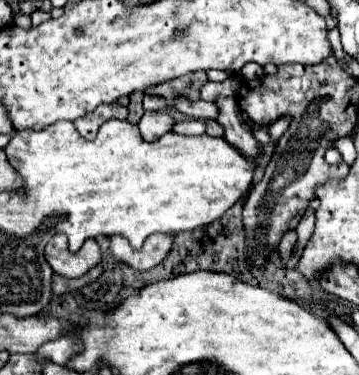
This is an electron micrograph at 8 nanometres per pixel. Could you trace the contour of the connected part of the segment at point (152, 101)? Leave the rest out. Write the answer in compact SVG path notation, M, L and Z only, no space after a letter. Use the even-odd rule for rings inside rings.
M144 95L144 111L162 111L162 109L166 109L164 97Z

